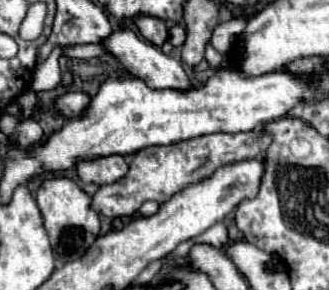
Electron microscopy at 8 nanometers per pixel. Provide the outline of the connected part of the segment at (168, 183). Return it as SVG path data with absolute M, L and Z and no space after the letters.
M259 128L251 132L239 132L239 134L221 134L221 132L207 134L207 136L189 138L171 146L143 148L135 154L125 178L121 178L115 184L101 186L95 192L95 196L91 198L91 208L97 214L103 214L107 218L133 216L143 202L155 200L159 204L165 204L167 200L171 200L171 196L175 196L183 188L211 178L215 170L219 170L225 164L233 164L239 160L253 160L257 156L261 158L269 144L271 144L271 138L265 136Z

